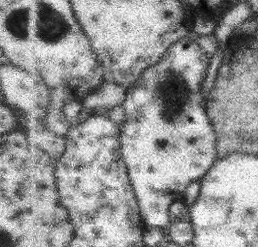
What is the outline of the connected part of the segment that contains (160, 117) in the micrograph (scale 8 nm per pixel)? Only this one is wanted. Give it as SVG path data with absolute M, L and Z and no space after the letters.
M185 37L178 40L166 55L154 66L143 71L135 86L129 87L126 99L121 105L126 120L120 124L122 128L122 159L127 165L142 219L146 225L165 228L174 220L169 216L169 208L175 201L184 200L187 188L196 180L200 180L210 171L217 160L217 136L213 130L213 123L207 112L207 105L203 99L203 82L207 78L211 60L201 49L201 46Z

